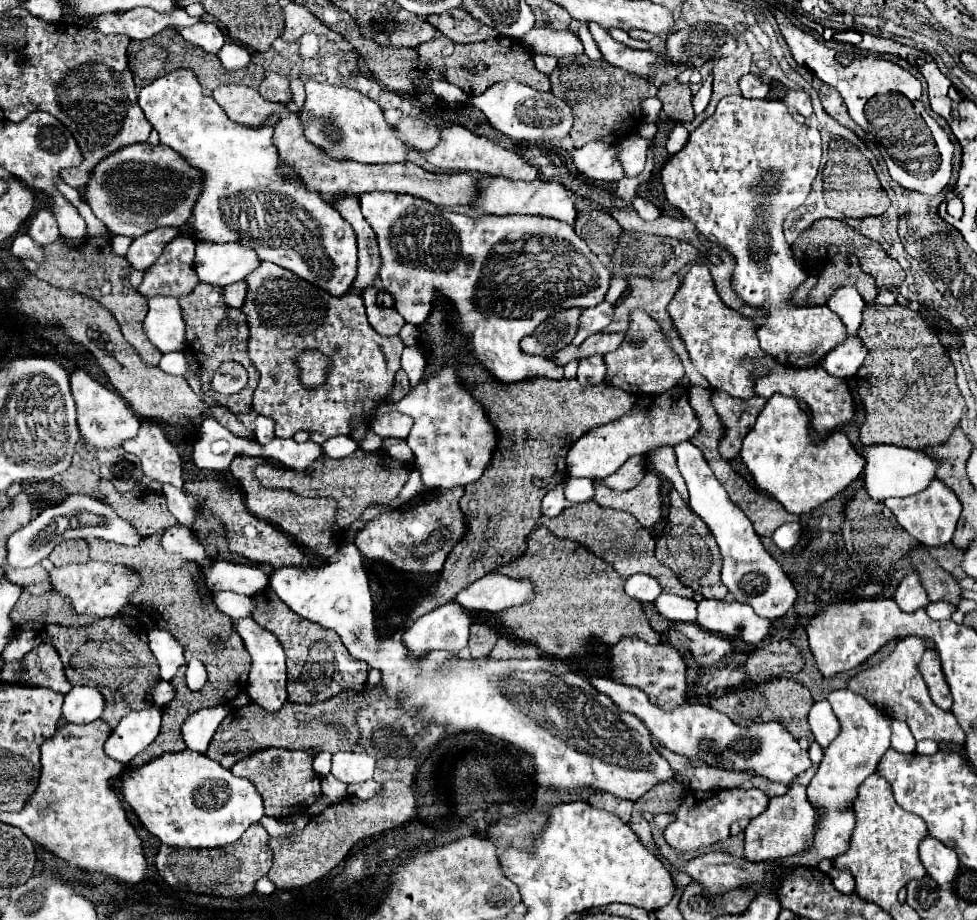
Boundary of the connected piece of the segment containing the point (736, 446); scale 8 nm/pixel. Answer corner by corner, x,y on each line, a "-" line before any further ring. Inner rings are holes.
712,392
710,402
720,418
720,424
724,426
724,436
720,440
720,456
724,460
734,458
740,452
742,440
748,434
748,430
754,426
760,410
766,404
766,398
750,398
750,400
740,400
740,398
730,398
728,394
722,392

